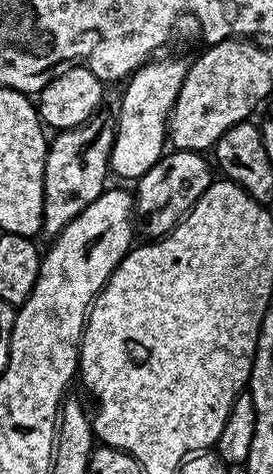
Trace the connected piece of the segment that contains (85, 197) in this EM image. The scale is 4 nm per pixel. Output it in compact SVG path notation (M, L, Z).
M101 110L92 116L84 124L76 128L66 128L55 133L56 137L51 137L50 147L46 154L46 166L44 167L44 227L43 235L48 238L59 236L62 229L70 226L94 198L98 198L106 190L106 185L110 180L110 154L114 146L116 137L116 116Z

